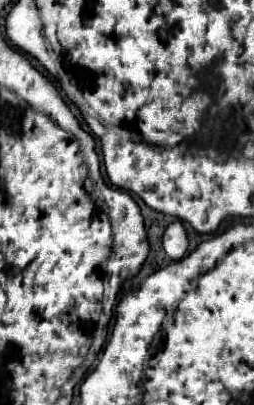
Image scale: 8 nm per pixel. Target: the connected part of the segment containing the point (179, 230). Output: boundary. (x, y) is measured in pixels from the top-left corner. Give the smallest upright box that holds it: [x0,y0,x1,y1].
[162,220,188,260]

